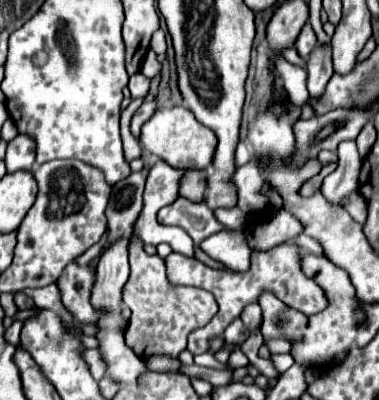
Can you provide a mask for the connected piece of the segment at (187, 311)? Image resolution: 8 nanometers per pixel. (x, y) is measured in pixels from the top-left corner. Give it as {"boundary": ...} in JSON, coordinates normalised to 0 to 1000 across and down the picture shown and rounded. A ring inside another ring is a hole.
{"boundary":[[[356,598],[340,603],[340,663],[346,688],[325,718],[325,758],[346,773],[340,818],[330,828],[335,863],[367,888],[435,883],[467,893],[493,868],[499,833],[546,813],[573,783],[567,743],[536,723],[446,713],[435,653],[425,643],[388,638],[377,613]]]}

